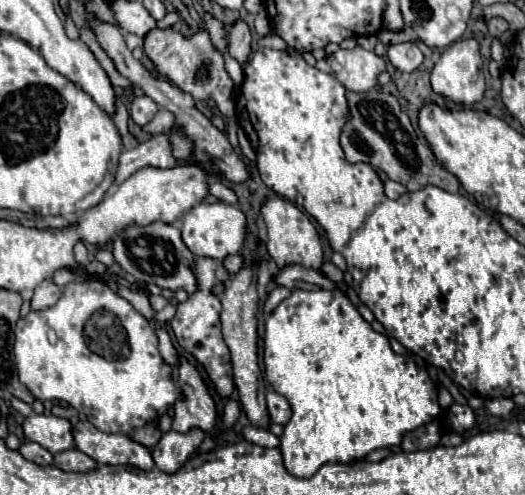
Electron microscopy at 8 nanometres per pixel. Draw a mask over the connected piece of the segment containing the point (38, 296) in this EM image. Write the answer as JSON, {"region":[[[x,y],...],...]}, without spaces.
{"region":[[[43,281],[31,297],[31,309],[47,309],[51,305],[57,303],[57,299],[61,297],[61,289],[53,283],[53,281]]]}

